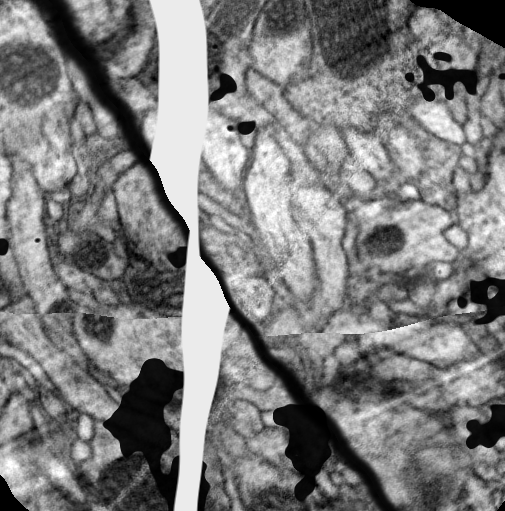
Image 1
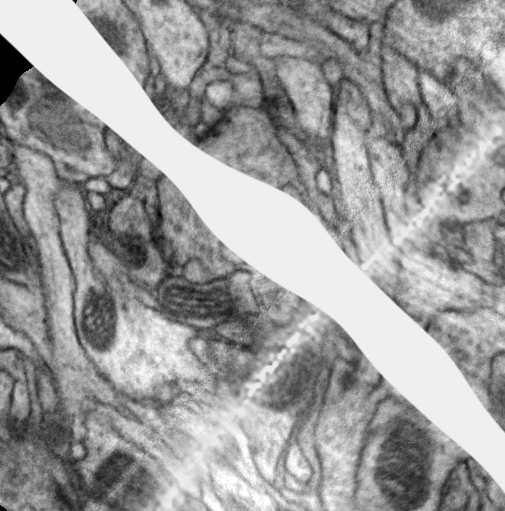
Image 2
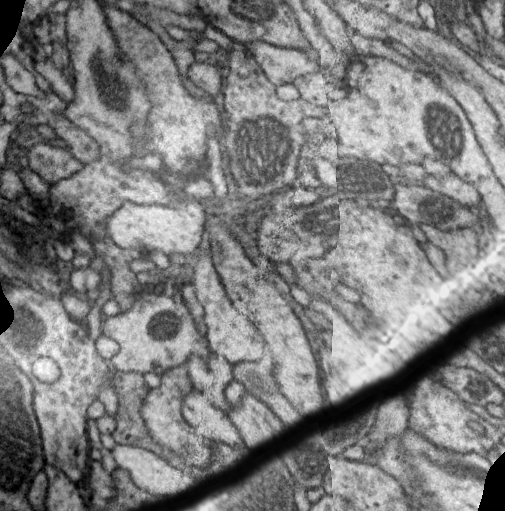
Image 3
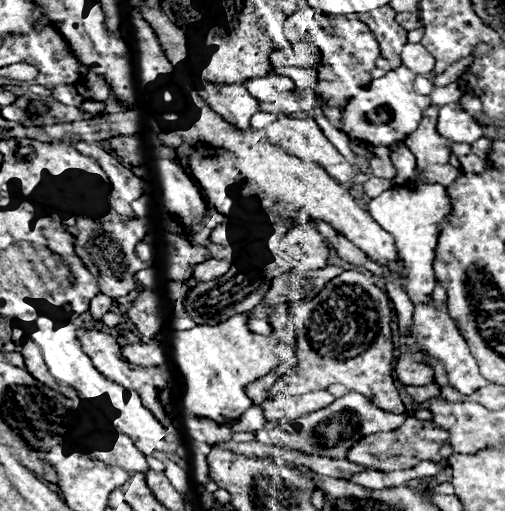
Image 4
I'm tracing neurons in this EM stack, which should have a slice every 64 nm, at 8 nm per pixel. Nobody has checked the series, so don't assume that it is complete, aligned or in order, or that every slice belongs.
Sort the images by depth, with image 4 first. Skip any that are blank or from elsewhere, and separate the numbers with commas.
4, 2, 3, 1

